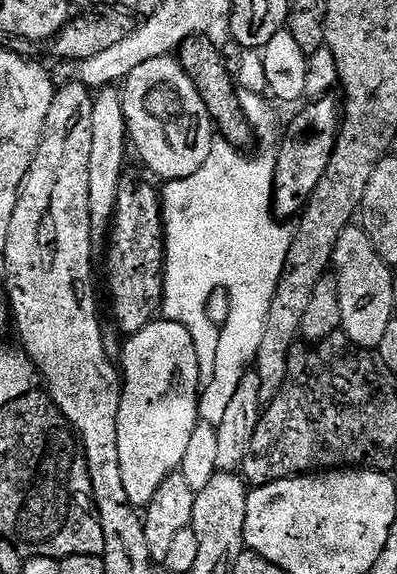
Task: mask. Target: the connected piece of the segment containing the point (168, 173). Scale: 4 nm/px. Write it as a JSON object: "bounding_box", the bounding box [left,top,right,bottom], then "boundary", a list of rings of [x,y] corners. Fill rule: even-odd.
{"bounding_box":[121,57,215,180],"boundary":[[[176,57],[139,64],[123,83],[121,103],[129,126],[129,142],[151,173],[158,174],[161,180],[172,180],[203,168],[203,160],[207,160],[215,141],[215,123]]]}

